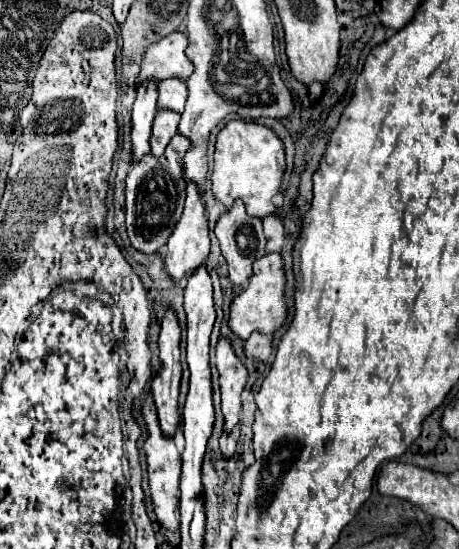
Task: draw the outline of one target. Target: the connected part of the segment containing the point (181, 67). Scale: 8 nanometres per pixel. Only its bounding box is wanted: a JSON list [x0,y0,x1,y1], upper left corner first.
[135,33,193,87]

